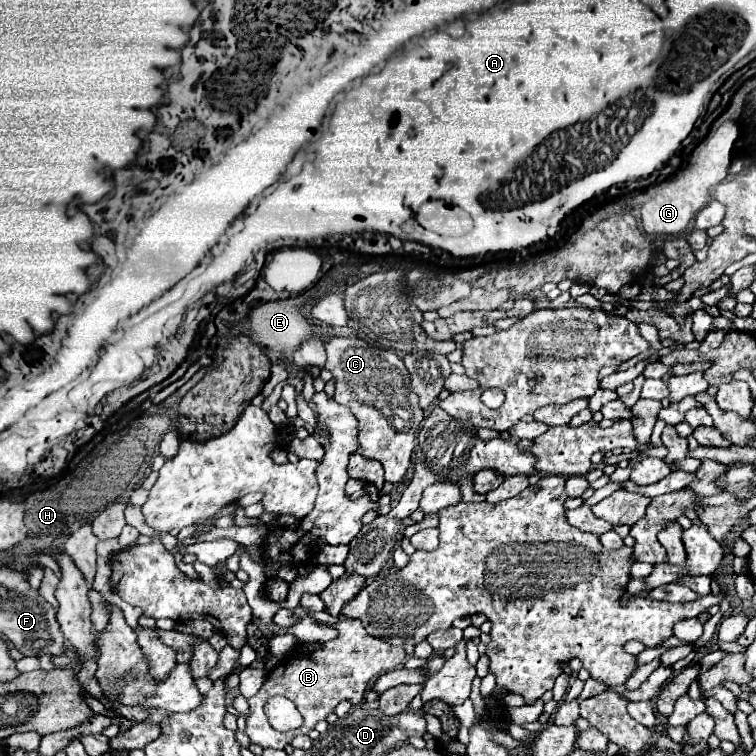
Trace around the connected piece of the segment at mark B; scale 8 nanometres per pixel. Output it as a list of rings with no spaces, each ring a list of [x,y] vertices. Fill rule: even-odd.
[[[343,619],[329,627],[339,631],[337,639],[327,643],[297,643],[293,651],[285,659],[279,659],[279,663],[267,673],[259,693],[247,699],[249,715],[247,715],[245,733],[249,735],[251,743],[261,745],[263,749],[283,749],[293,737],[307,735],[317,721],[327,719],[327,715],[331,715],[343,699],[351,701],[351,705],[359,705],[365,699],[365,691],[371,679],[399,667],[405,661],[403,647],[393,647],[387,645],[385,641],[367,635],[361,621]],[[273,695],[283,695],[295,703],[295,707],[303,715],[303,725],[299,729],[289,733],[279,733],[269,725],[263,707],[267,699]]]

